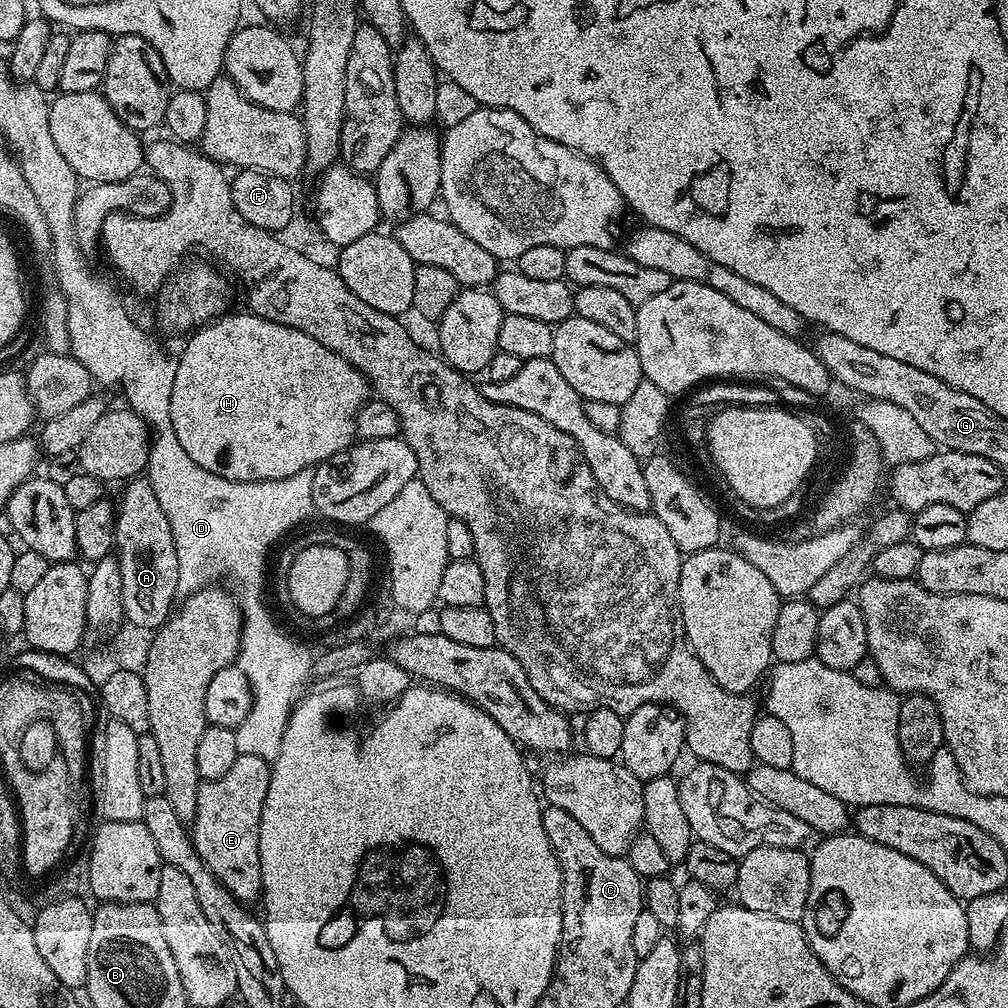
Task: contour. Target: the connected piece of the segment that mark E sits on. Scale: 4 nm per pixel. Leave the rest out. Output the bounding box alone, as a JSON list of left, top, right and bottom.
[190,754,271,902]

